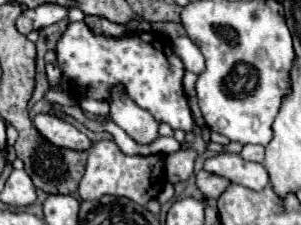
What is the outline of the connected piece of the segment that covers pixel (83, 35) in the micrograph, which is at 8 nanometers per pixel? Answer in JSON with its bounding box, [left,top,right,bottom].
[56,22,194,132]

